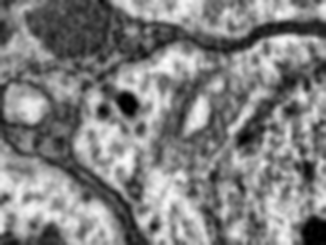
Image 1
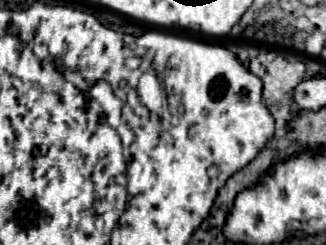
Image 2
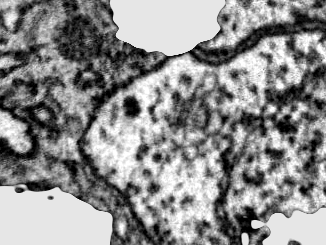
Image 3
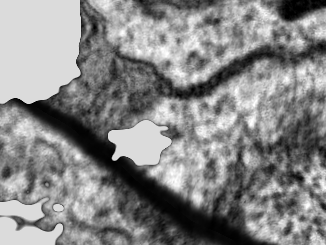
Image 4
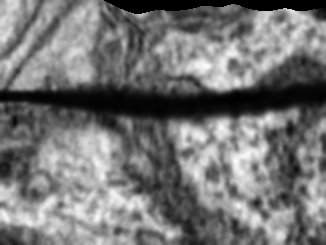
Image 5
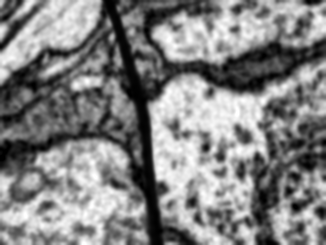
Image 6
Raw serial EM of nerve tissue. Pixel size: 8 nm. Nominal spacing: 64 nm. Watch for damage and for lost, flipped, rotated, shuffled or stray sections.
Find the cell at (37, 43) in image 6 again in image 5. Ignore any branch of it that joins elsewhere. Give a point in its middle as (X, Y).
(72, 51)

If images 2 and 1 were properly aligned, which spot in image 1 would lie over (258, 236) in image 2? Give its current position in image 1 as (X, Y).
(83, 241)

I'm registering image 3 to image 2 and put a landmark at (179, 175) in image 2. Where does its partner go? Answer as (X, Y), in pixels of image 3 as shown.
(167, 194)

